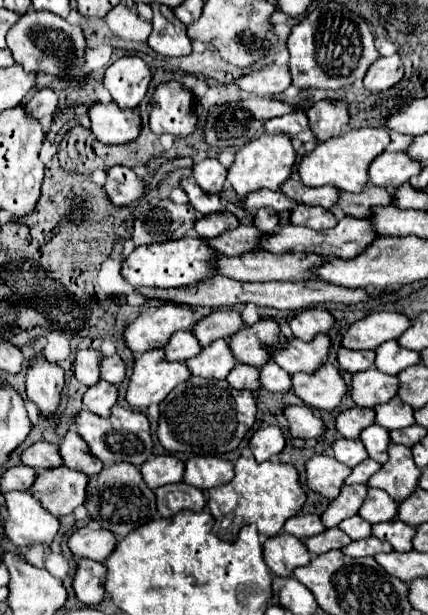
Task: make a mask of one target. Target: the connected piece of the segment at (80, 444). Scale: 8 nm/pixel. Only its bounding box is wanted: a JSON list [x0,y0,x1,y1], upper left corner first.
[60,429,104,477]

